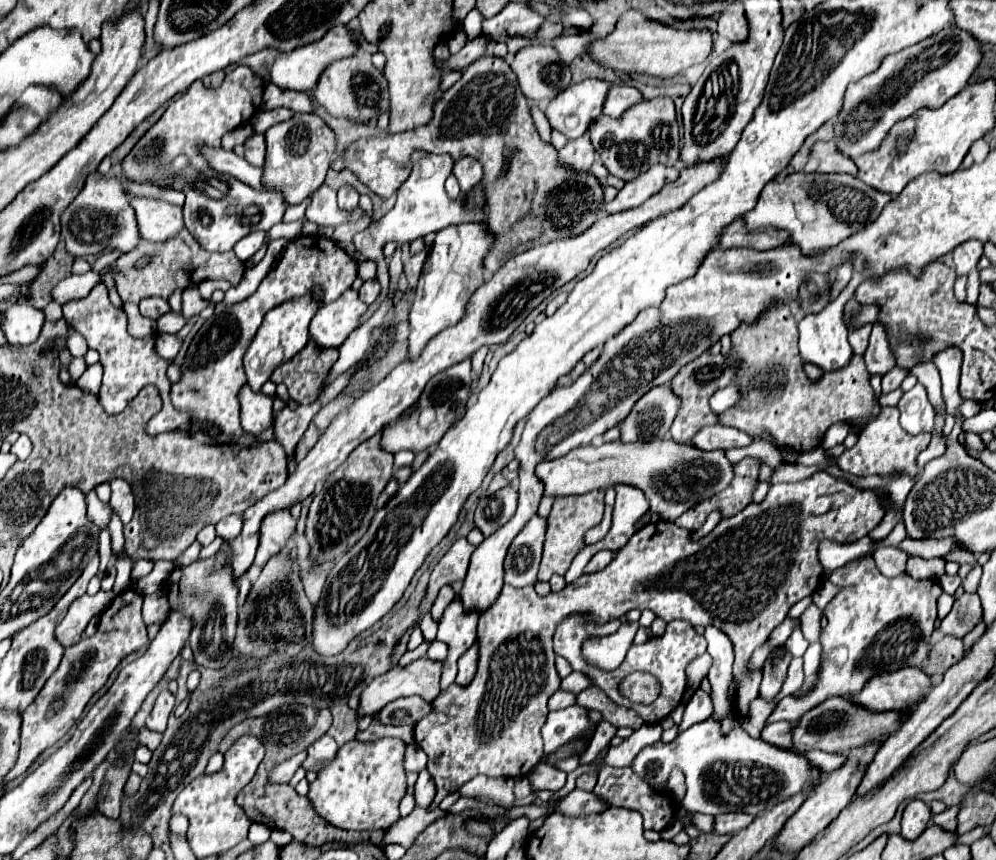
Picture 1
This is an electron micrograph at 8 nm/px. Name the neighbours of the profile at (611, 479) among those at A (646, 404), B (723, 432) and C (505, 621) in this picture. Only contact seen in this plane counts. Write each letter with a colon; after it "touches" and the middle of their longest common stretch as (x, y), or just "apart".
A: touches (644, 440)
B: touches (704, 449)
C: touches (667, 520)

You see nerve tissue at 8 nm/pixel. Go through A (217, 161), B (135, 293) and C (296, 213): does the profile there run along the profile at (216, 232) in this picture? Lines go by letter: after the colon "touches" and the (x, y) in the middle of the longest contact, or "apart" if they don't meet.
A: touches (236, 178)
B: touches (201, 246)
C: touches (283, 213)

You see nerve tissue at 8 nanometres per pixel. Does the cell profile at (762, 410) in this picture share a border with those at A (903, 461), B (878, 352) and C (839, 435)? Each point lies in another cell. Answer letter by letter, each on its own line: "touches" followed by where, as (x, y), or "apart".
A: touches (870, 420)
B: touches (865, 365)
C: touches (826, 431)

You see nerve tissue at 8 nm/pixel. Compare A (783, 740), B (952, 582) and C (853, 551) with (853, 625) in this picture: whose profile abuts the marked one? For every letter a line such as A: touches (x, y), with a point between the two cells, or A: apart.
A: touches (784, 720)
B: touches (940, 586)
C: touches (849, 562)

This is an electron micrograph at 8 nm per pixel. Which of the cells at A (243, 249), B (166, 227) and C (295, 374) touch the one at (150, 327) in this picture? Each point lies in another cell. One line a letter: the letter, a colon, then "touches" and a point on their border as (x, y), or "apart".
A: apart
B: apart
C: apart

